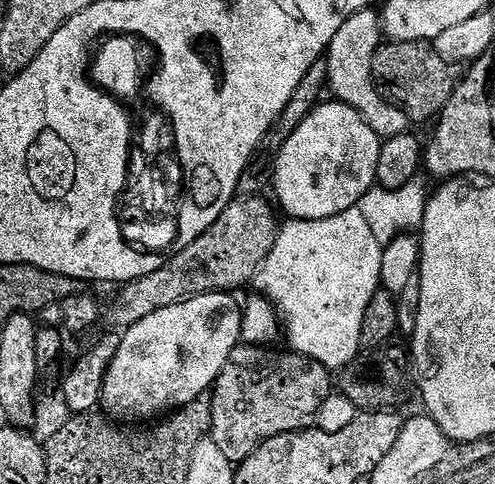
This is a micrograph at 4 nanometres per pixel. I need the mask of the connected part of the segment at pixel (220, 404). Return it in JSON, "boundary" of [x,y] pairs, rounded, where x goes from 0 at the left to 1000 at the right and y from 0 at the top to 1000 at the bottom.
{"boundary":[[[485,711],[465,727],[426,800],[424,903],[471,959],[495,955],[541,905],[616,886],[636,866],[642,843],[651,843],[651,826],[673,812],[673,775],[642,744],[580,729]]]}

